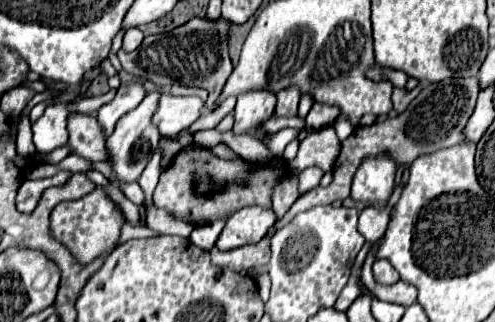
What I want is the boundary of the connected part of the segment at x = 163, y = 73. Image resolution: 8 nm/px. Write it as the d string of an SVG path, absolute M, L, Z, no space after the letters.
M193 18L187 24L175 28L173 32L147 36L143 44L137 48L137 52L119 50L117 56L121 60L123 70L131 72L139 80L151 80L161 88L169 88L173 84L207 88L209 98L205 106L207 110L215 110L221 90L233 72L233 64L227 52L227 32L229 22L225 20L209 22L205 18Z

